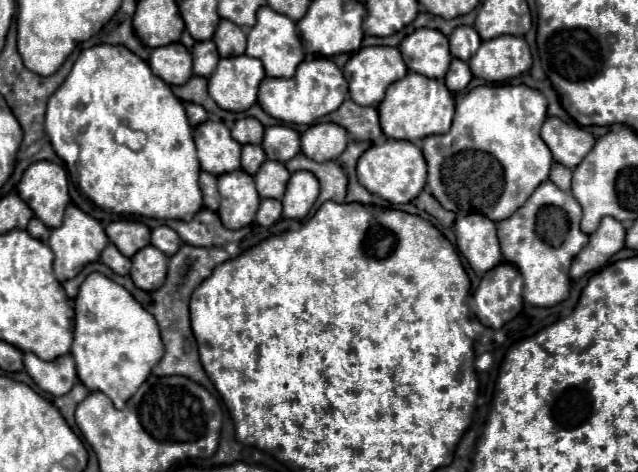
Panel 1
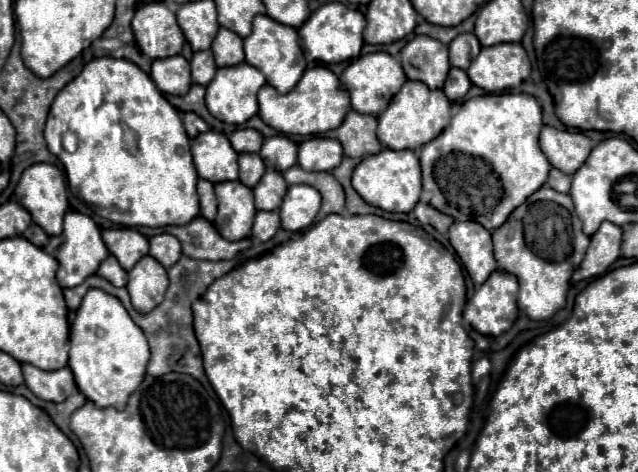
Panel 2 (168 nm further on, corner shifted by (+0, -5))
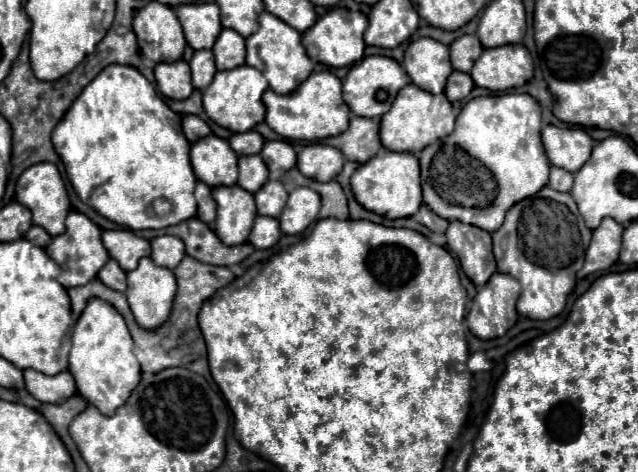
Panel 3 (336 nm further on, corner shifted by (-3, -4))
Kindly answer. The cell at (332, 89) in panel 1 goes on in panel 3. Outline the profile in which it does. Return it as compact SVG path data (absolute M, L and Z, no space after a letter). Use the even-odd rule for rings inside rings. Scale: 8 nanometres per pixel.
M329 70L313 72L293 94L287 96L267 90L263 94L263 102L267 106L267 116L265 116L267 126L285 140L315 142L329 136L337 136L339 132L347 130L351 114L351 110L341 98L341 80Z

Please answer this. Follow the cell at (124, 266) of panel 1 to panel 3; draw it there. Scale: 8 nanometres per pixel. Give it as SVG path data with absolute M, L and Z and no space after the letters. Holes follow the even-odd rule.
M109 260L101 270L99 270L99 280L103 280L103 284L107 284L109 288L115 288L117 292L125 292L127 288L127 280L125 280L125 272L121 270L121 266L115 260Z

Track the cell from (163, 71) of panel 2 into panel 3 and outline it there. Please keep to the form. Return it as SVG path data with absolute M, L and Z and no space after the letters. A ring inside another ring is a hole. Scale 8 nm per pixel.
M183 60L171 62L171 64L165 64L165 62L157 64L155 80L157 80L159 92L173 100L185 100L193 92L191 70L189 70L189 64Z

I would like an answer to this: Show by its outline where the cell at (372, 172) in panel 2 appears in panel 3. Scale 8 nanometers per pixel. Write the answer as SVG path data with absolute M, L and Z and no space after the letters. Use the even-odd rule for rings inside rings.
M383 150L355 170L351 176L351 190L355 194L355 200L369 212L385 216L389 220L413 216L421 206L419 160L409 152Z

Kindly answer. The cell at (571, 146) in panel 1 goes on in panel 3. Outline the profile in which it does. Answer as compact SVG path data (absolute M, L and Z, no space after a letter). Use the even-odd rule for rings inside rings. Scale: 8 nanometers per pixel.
M545 126L541 138L549 162L567 172L577 172L591 156L593 138L583 128Z

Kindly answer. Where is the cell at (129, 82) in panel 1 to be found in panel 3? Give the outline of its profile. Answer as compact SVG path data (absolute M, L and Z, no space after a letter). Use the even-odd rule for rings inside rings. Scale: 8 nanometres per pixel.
M111 64L77 96L69 112L53 130L53 146L61 156L65 172L77 196L103 218L129 228L167 228L197 214L193 190L197 178L189 162L189 142L179 128L181 116L175 114L155 92L149 80L133 66Z

